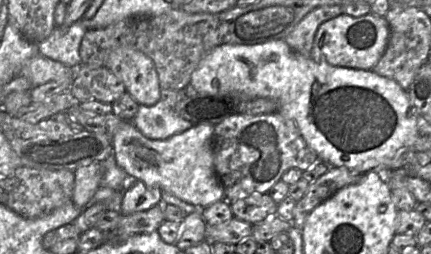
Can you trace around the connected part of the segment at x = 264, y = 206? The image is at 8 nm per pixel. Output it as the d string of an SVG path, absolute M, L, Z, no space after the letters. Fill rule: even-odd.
M251 194L230 203L233 217L255 225L276 215L278 204L265 194Z

